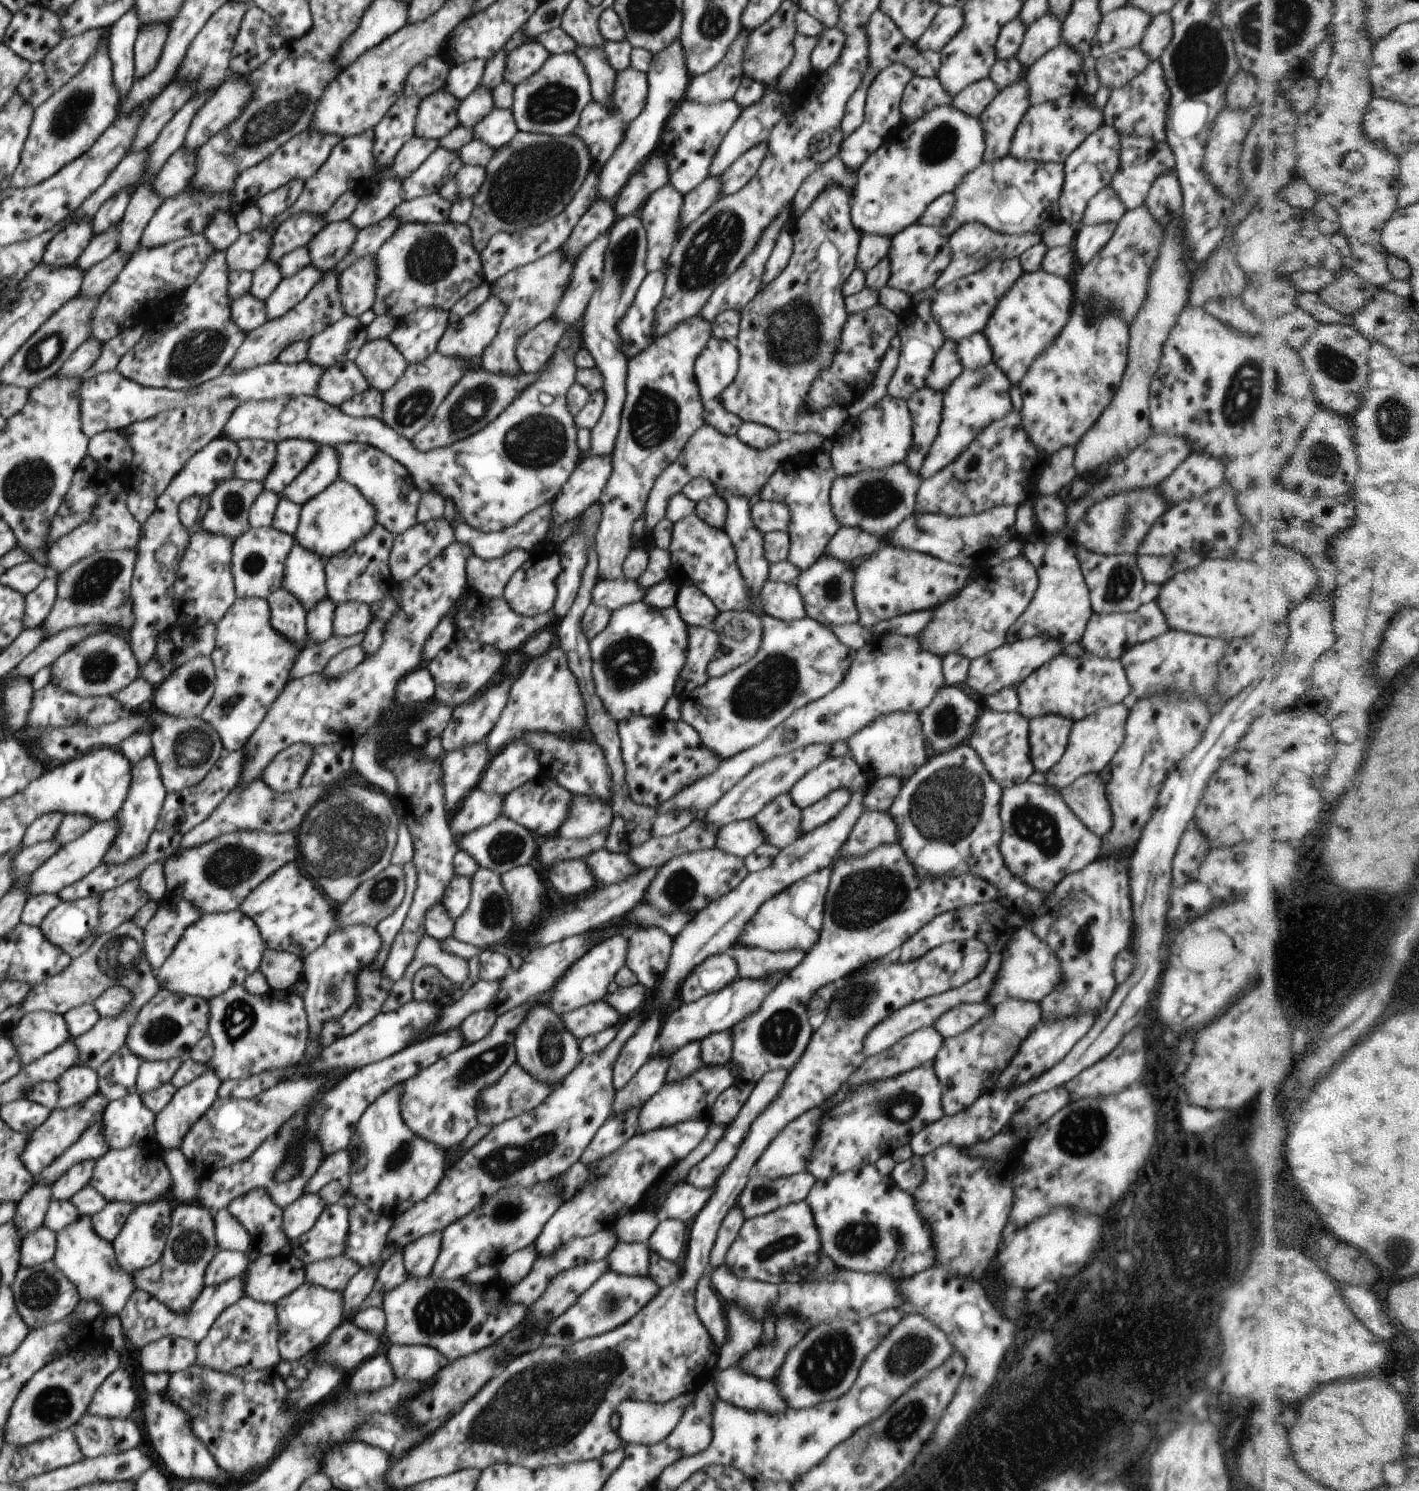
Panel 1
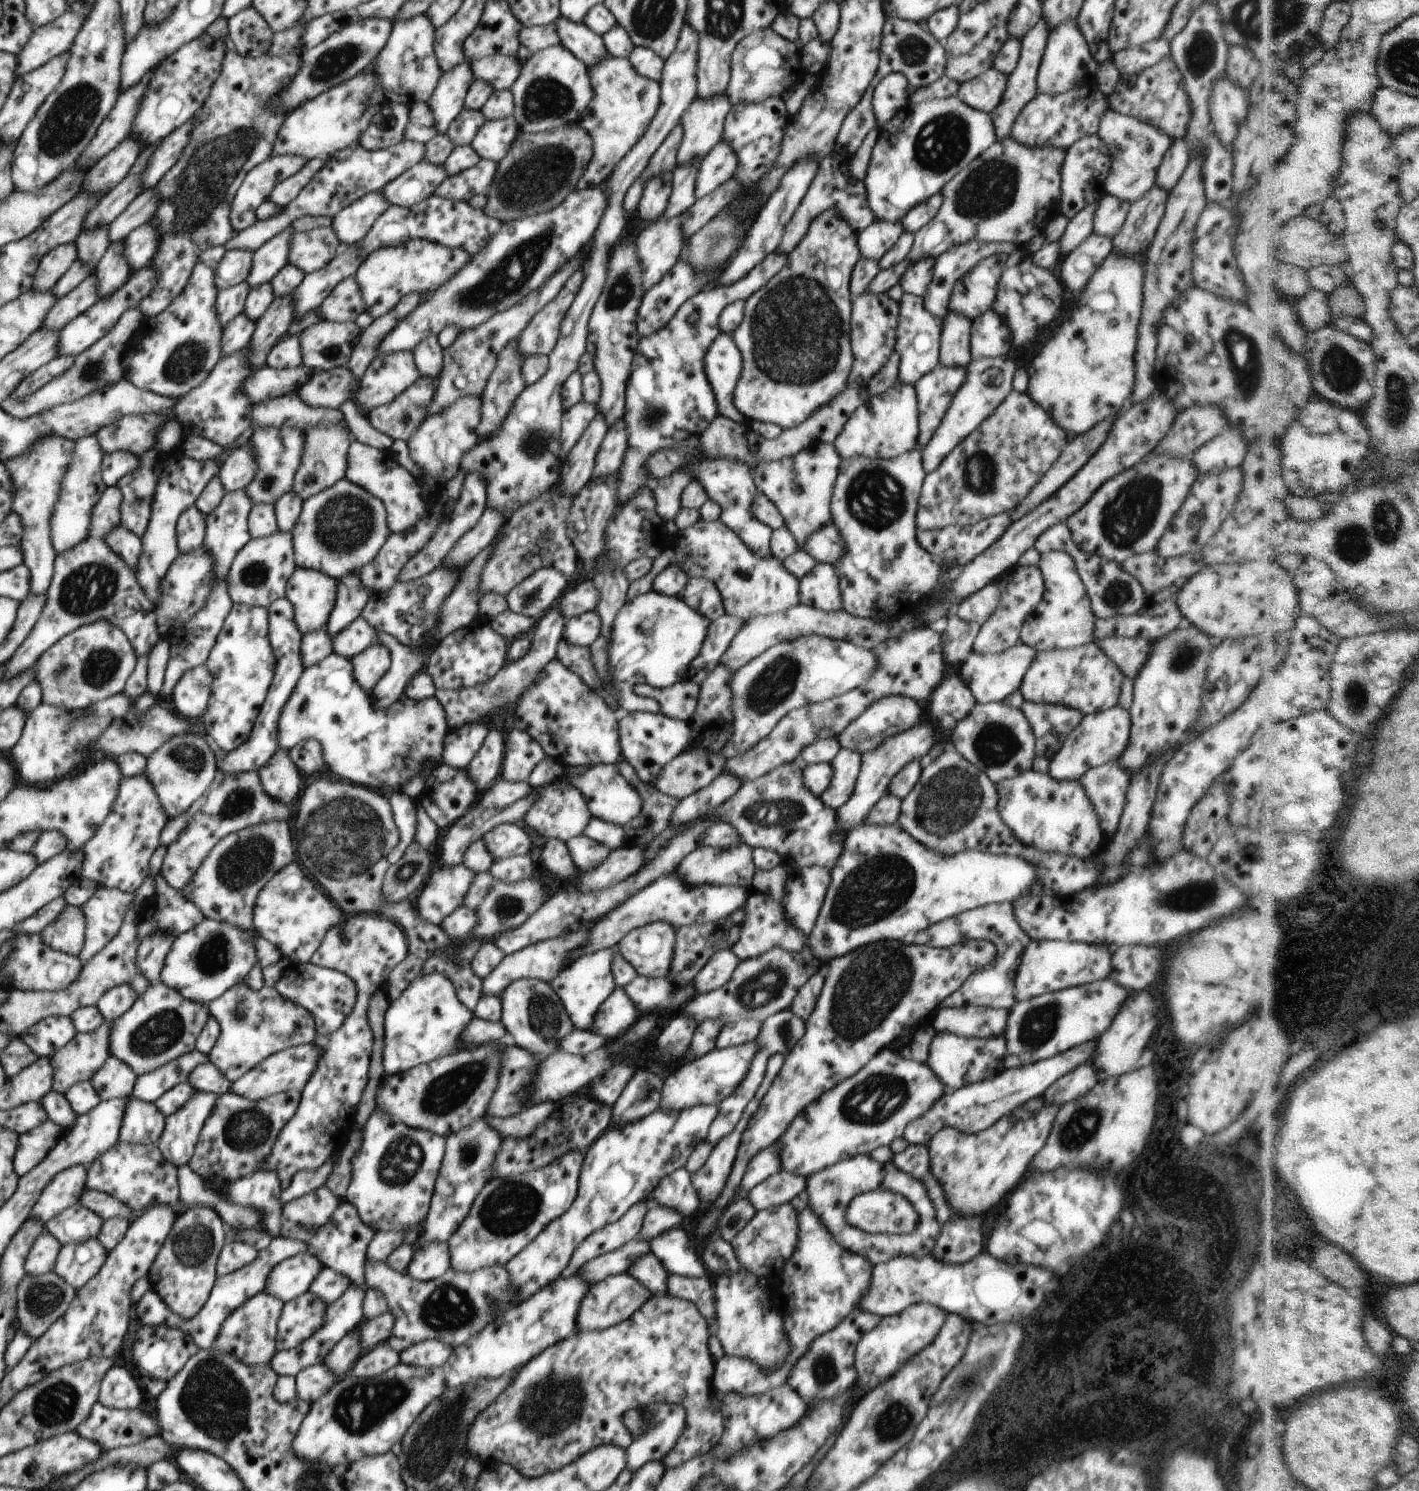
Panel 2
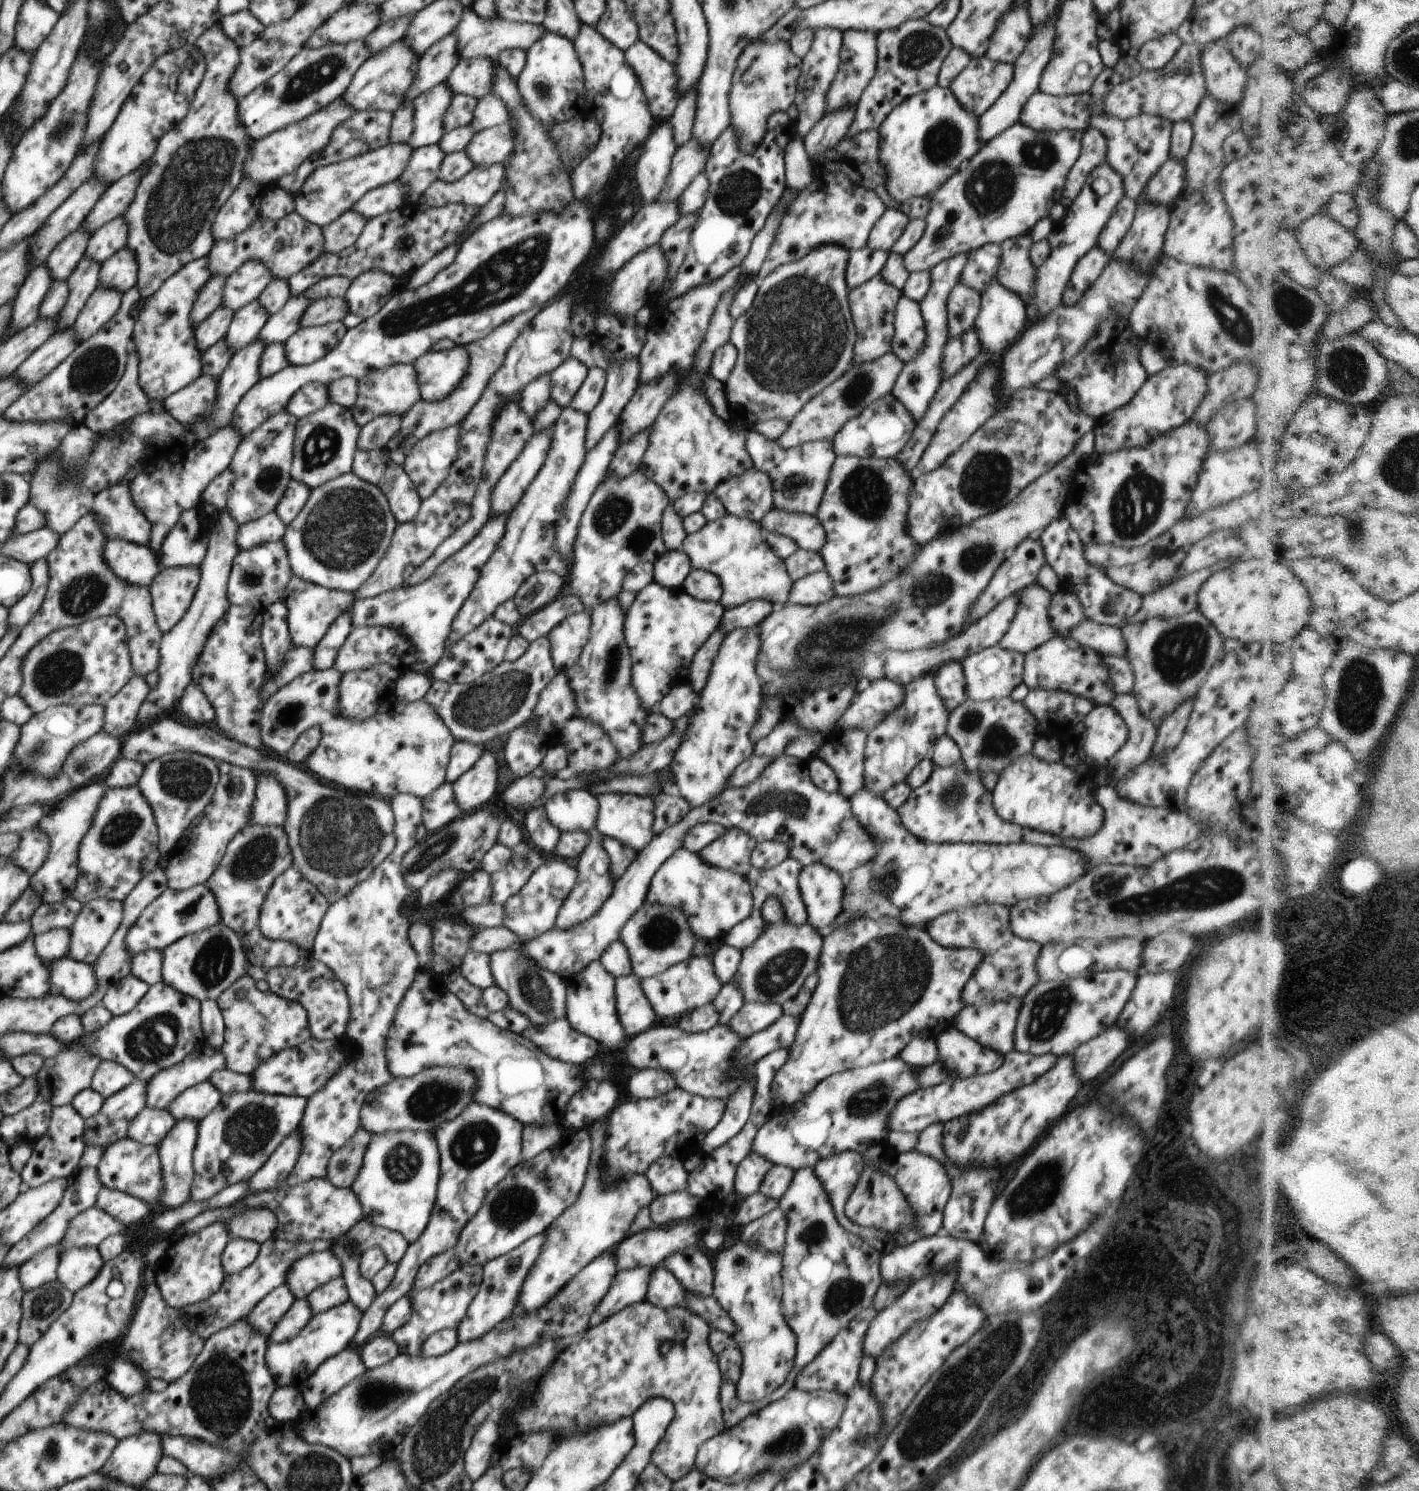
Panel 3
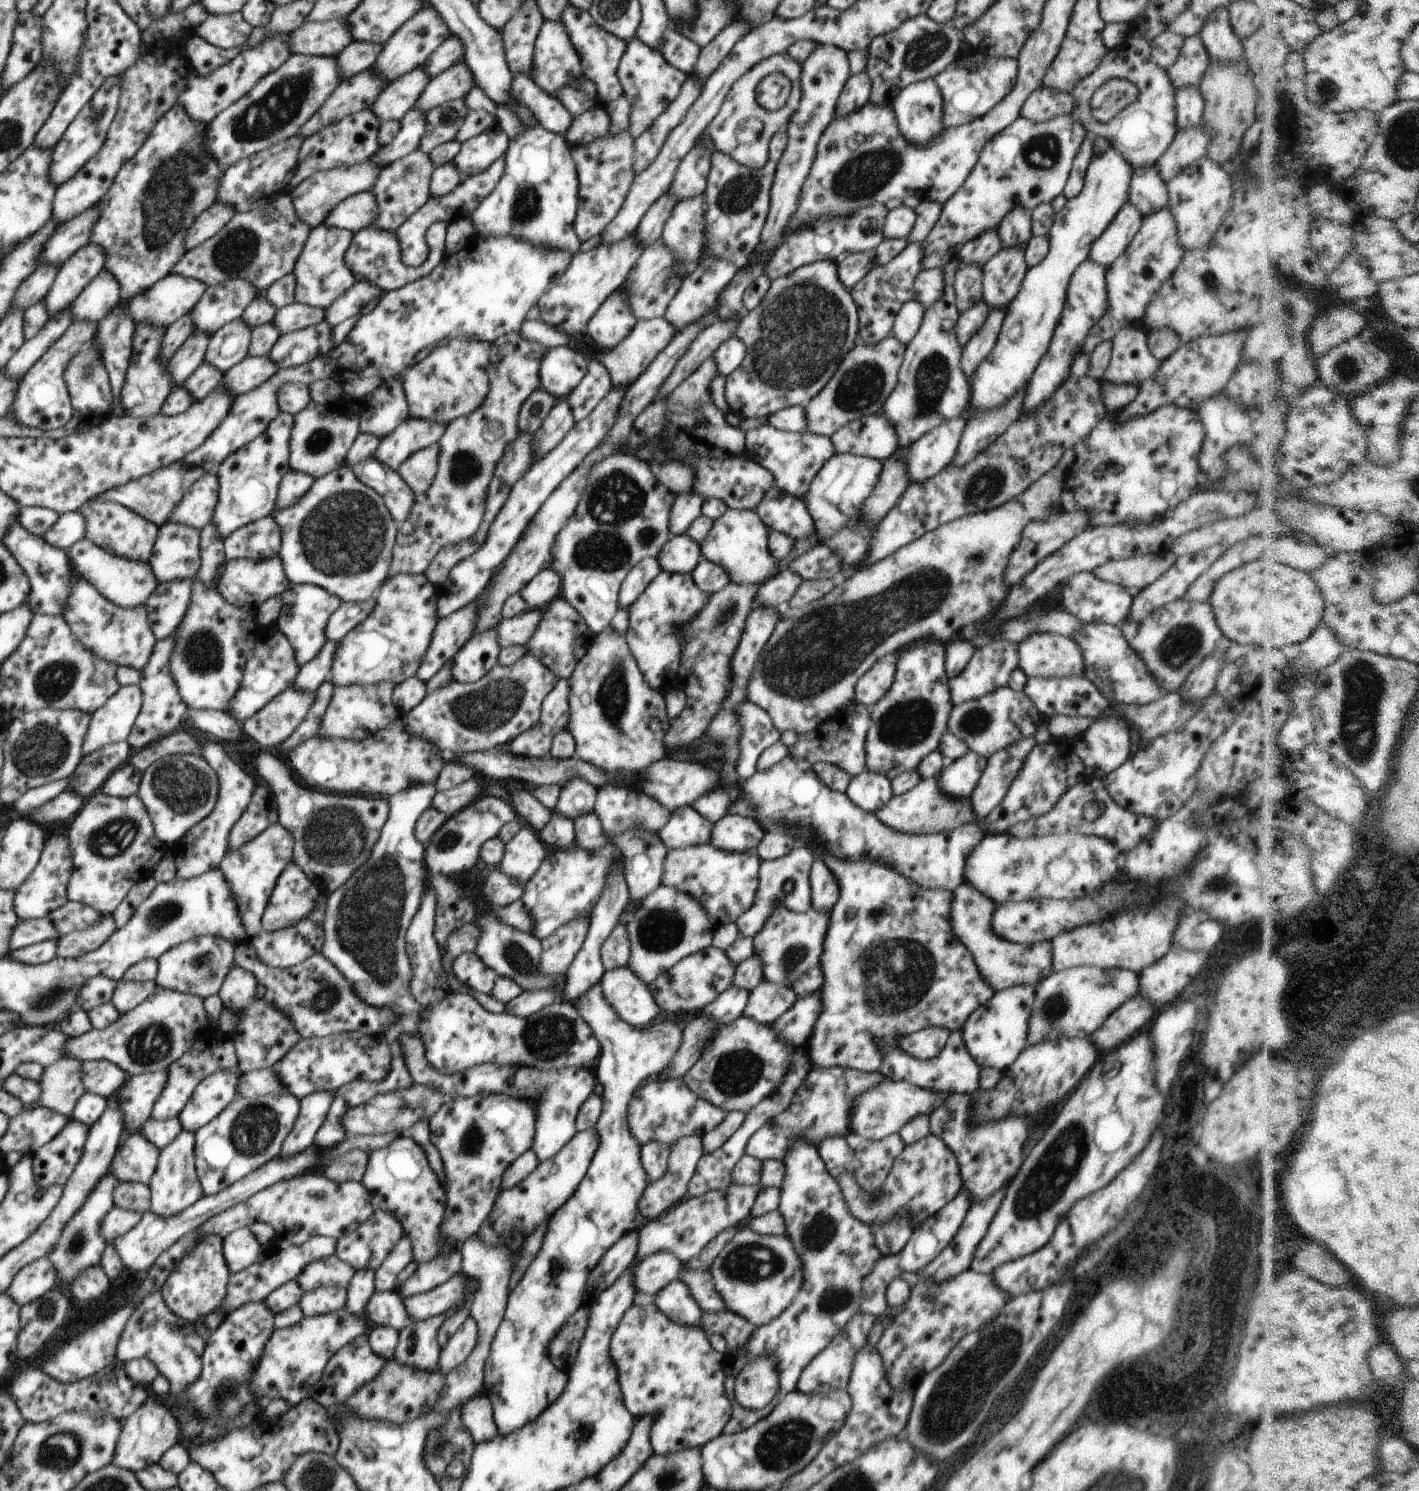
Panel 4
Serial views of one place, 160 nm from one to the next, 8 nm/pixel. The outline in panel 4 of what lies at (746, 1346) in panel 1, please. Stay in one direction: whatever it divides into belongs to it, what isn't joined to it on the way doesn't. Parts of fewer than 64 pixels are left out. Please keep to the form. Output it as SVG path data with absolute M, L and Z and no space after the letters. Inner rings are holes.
M750 1228L737 1231L736 1236L718 1254L709 1271L728 1311L742 1316L754 1327L768 1325L781 1316L802 1290L804 1280L802 1260L788 1234L766 1236ZM760 1356L742 1368L735 1381L734 1395L742 1408L762 1409L780 1395L778 1390L776 1358Z

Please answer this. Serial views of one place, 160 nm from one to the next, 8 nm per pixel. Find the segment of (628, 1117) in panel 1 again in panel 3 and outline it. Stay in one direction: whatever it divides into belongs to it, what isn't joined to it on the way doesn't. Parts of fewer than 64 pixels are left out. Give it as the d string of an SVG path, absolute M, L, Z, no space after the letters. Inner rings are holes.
M660 1068L657 1070L641 1069L628 1082L628 1092L633 1100L658 1098L660 1094L670 1092L674 1088L677 1088L674 1076L670 1076L670 1072L660 1070Z

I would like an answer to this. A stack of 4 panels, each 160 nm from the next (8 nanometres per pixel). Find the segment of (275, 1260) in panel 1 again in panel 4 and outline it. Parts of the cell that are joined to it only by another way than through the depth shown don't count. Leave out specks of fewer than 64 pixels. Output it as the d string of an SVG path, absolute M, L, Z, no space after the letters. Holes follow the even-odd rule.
M335 1254L308 1264L297 1278L302 1290L312 1291L321 1287L342 1286L347 1288L354 1278L356 1270L340 1261Z

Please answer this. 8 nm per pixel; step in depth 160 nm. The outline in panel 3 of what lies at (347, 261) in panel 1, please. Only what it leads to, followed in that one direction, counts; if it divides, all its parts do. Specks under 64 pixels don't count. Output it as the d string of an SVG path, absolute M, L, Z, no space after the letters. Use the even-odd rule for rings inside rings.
M304 293L291 296L283 308L269 316L268 321L260 330L258 340L262 340L264 346L284 343L296 330L299 330L300 318L304 316L304 310L310 304L310 300L304 296Z

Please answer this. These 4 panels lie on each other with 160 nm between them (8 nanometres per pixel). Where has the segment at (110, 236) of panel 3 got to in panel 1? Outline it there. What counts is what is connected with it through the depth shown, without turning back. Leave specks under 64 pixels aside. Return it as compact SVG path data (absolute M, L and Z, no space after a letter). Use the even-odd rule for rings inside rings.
M181 147L168 158L155 178L153 188L163 200L183 192L197 170L197 152Z

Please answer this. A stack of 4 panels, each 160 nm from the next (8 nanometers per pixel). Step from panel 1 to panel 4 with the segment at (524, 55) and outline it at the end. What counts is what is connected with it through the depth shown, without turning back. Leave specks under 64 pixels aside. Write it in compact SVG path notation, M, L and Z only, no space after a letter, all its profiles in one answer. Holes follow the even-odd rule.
M463 62L444 70L442 74L438 74L431 78L426 84L424 92L420 92L420 98L416 100L416 104L412 110L420 110L424 114L428 114L430 110L440 107L440 104L456 100L464 99L470 88L474 88L474 78L472 72L468 70L468 66Z

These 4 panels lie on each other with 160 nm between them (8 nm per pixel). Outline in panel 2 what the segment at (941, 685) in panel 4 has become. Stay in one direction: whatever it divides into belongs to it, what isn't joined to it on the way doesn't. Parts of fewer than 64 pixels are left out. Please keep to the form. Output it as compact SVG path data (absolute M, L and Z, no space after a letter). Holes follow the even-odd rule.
M924 714L918 725L885 740L877 749L862 756L861 768L852 796L846 804L836 810L838 812L836 814L838 828L842 830L842 834L848 835L850 830L854 830L854 826L858 826L866 818L878 800L887 794L890 782L906 764L929 754L932 744L934 744L935 729L927 715Z

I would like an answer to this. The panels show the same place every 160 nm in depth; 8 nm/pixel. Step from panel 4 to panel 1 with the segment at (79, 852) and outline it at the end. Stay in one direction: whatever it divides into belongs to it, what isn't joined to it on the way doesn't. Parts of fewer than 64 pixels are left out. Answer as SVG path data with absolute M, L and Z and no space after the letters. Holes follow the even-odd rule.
M152 752L133 766L131 775L132 780L126 800L116 816L119 820L118 836L115 837L113 845L104 855L102 863L121 865L130 859L135 859L139 854L142 854L147 847L150 835L156 828L160 812L162 812L167 790L162 782L157 760L155 760Z

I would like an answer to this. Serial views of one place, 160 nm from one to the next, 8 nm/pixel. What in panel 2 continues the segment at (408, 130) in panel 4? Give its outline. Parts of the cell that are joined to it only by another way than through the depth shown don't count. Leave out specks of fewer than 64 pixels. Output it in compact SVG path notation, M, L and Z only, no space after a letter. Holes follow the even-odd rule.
M468 61L443 72L426 104L434 114L437 134L447 134L452 120L465 109L464 100L470 86L475 82Z

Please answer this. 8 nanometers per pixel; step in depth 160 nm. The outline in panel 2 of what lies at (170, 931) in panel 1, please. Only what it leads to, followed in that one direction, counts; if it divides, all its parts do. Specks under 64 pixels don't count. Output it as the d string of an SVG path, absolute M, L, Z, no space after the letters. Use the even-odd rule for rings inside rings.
M158 930L146 936L138 946L136 966L151 985L159 982L168 950L172 947L174 938L175 936L168 932Z

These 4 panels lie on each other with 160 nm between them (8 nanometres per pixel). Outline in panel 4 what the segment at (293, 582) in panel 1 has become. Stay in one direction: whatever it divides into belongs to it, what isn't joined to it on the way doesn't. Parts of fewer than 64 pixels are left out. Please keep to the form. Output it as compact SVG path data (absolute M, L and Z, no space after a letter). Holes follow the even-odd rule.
M290 583L281 596L283 607L276 623L277 628L290 642L292 650L294 650L296 664L298 664L298 668L302 668L302 666L306 666L308 662L312 662L320 654L320 650L327 642L326 634L324 634L326 622L330 619L332 612L337 610L343 602L338 596L334 596L324 588L311 583Z

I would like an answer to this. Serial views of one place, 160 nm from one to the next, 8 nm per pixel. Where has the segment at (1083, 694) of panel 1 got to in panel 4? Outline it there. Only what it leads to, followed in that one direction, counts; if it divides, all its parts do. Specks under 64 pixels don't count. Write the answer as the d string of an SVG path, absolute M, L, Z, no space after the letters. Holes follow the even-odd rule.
M1034 633L1018 643L1018 666L1026 677L1083 676L1084 658L1072 637Z

